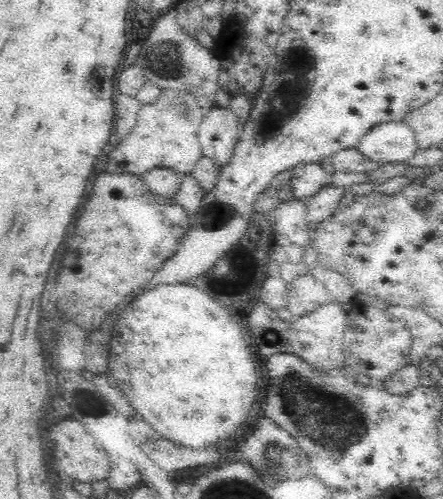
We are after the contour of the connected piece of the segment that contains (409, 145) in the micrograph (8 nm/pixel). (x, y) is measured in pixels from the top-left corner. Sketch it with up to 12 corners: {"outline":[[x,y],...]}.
{"outline":[[402,122],[376,125],[354,145],[379,164],[418,162]]}

